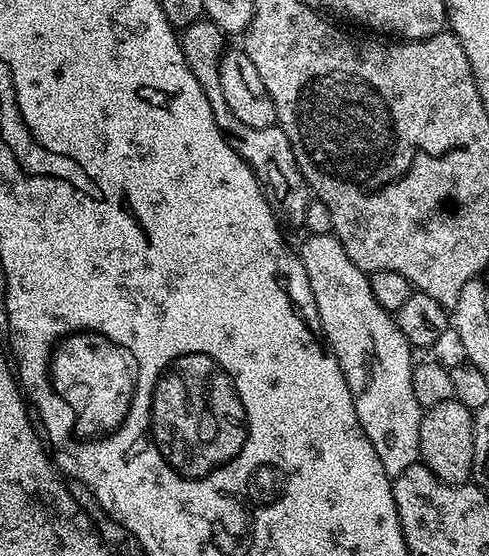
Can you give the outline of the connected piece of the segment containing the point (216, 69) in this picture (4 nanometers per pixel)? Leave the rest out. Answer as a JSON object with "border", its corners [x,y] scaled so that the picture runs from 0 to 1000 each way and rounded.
{"border":[[[415,32],[393,40],[393,47],[370,52],[368,70],[376,104],[393,133],[401,133],[401,147],[409,147],[425,176],[425,191],[434,191],[438,218],[454,228],[454,239],[466,246],[479,268],[524,313],[571,405],[587,412],[589,408],[616,412],[626,399],[638,347],[622,313],[613,313],[613,299],[605,299],[605,277],[597,277],[597,255],[589,255],[589,241],[581,241],[581,234],[566,227],[556,230],[499,227],[499,219],[491,219],[491,212],[483,212],[483,205],[474,205],[474,198],[466,198],[458,183],[458,160],[450,155],[450,112],[456,94],[466,85],[464,59],[454,58],[450,47],[442,47],[442,40]]]}

